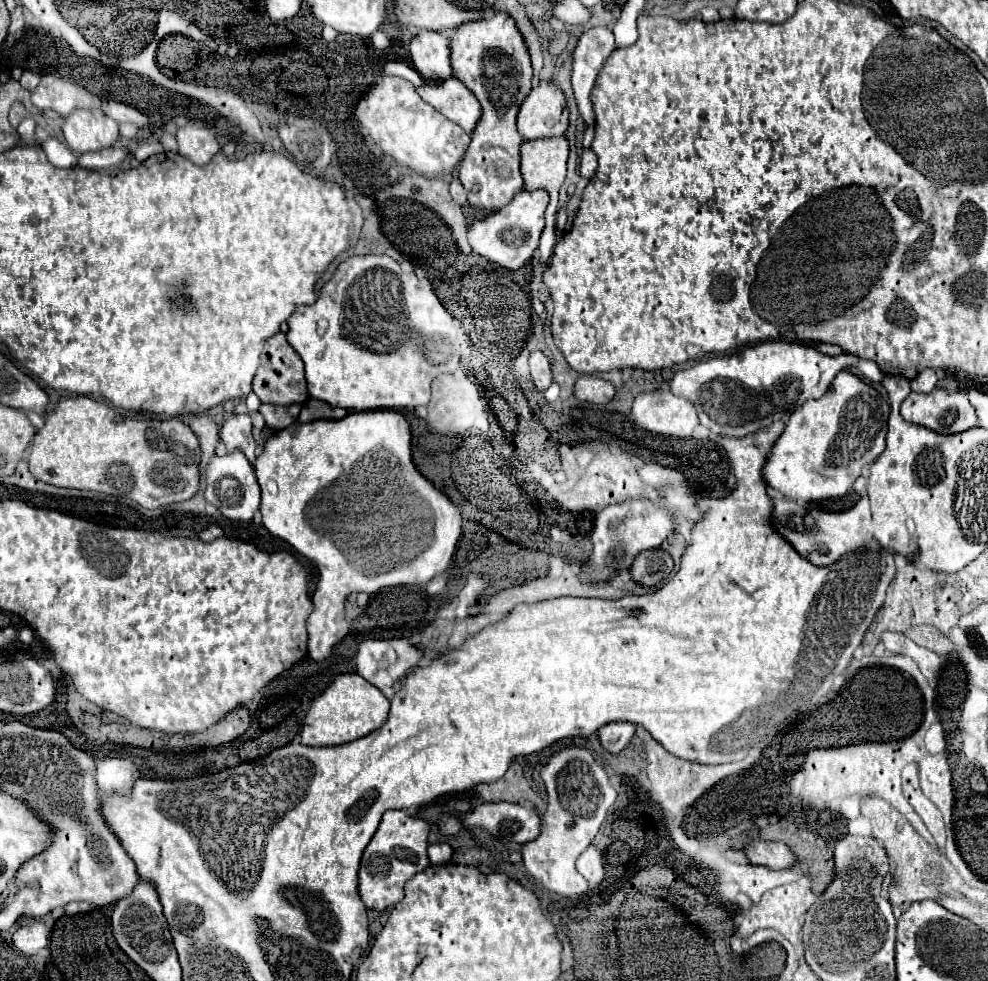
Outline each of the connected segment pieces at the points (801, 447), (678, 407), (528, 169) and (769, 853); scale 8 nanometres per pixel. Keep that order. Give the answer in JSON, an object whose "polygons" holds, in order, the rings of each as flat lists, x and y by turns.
{"polygons":[[[849,369,839,371,831,383,831,389,821,399,805,401,795,413,791,413,785,425,785,431,775,441,763,465,765,483,781,491,789,499,823,501,823,499,835,499,835,497,847,495,855,479,861,475,861,469,873,463,883,453,885,435,887,435,887,419,889,419,887,399,877,389,863,383]],[[647,391,635,397,633,401,633,419,643,429,655,429,655,433,667,437,691,437,693,429,699,425,695,407,685,397,675,397,671,391]],[[565,135,559,137,543,137,543,139,535,139,535,141,525,141,521,145,521,173,523,173,523,181,525,181,525,189,545,189,549,193,550,201,545,211,545,229,541,235,541,243,539,243,539,253,543,255,543,259,551,257,551,251,557,243,555,235,557,224,557,211,559,190,563,181,565,181,565,173,567,173,567,157,569,157,569,141]],[[755,839,745,847,745,855,753,865,765,865,769,869,789,869,797,863,797,855,783,841]]]}

